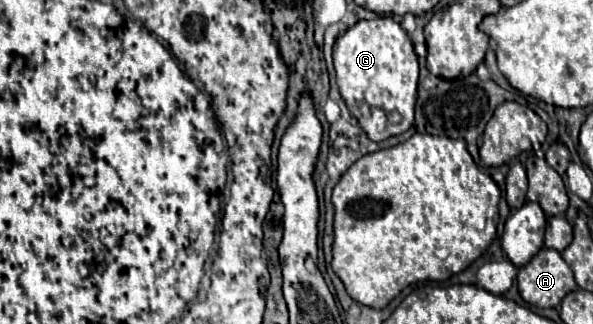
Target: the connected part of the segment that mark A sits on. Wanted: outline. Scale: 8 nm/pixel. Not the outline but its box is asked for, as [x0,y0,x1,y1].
[518,248,576,308]

